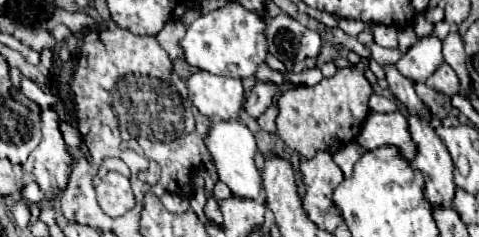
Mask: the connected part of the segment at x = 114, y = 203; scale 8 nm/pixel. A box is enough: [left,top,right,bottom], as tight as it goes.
[95,172,135,217]

